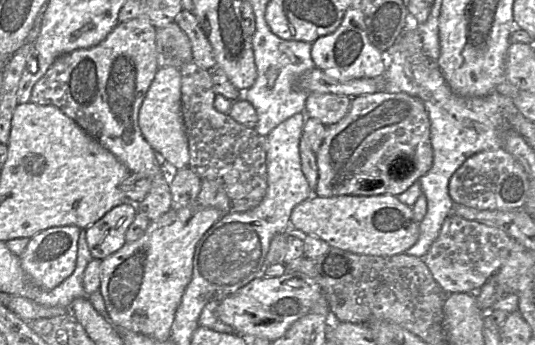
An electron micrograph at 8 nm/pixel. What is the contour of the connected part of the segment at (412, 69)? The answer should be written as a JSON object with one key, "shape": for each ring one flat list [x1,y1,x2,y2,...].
{"shape":[[400,36,395,44,384,54,388,68,383,74,384,91,388,93,404,92,420,99,428,113,430,121,430,139,433,150,431,169,397,198,403,204,413,207,418,197,424,193,427,211,420,223,417,242,405,253,423,258,436,240,445,219,452,214,453,201,449,195,448,185,453,173,470,156,481,151,503,149,501,129,508,124,506,113,519,111,508,96,493,92,485,97,463,98,455,95,447,85,436,62,413,63,400,49]]}

